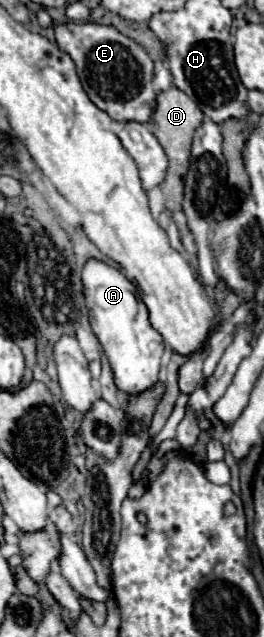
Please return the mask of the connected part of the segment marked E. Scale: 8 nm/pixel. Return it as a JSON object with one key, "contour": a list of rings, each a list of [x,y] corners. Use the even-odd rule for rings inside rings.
{"contour":[[[66,22],[54,26],[54,30],[58,48],[74,60],[84,92],[100,110],[116,122],[150,122],[158,96],[152,84],[154,62],[138,42],[124,36],[114,26],[96,22]]]}

